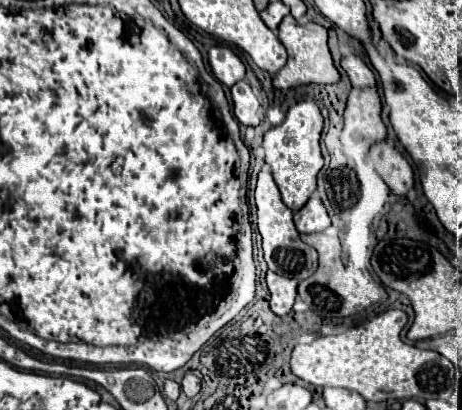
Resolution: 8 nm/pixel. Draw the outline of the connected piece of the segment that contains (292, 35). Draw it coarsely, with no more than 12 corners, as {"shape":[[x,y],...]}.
{"shape":[[279,24],[287,64],[275,88],[335,84],[339,72],[321,24]]}

